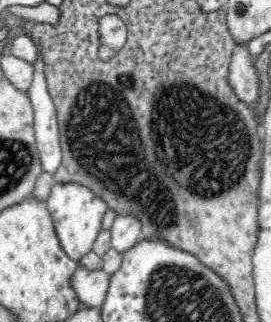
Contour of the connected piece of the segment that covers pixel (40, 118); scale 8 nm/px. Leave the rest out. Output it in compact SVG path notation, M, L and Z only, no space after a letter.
M40 53L34 59L33 66L33 78L26 93L35 107L35 131L40 149L40 160L42 160L44 171L54 174L60 169L63 161L57 107L47 88L45 62Z

